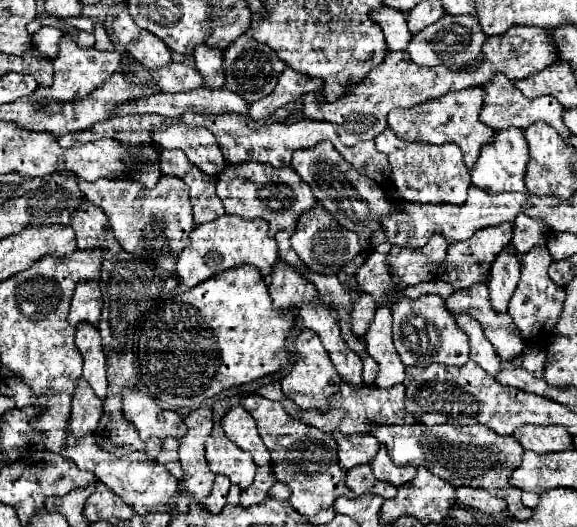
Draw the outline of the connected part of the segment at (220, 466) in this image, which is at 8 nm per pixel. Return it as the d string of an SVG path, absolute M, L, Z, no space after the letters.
M216 402L214 404L214 416L216 416L216 428L210 432L206 440L206 460L214 474L224 474L230 478L232 484L240 486L240 490L246 490L256 472L256 464L252 456L244 450L240 450L234 442L230 442L222 430L220 418L228 412L228 404Z

